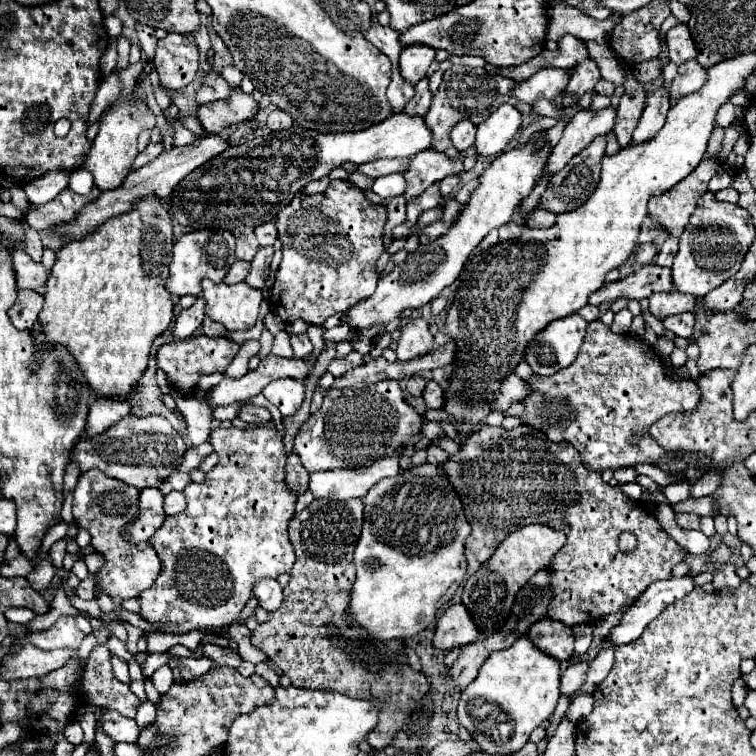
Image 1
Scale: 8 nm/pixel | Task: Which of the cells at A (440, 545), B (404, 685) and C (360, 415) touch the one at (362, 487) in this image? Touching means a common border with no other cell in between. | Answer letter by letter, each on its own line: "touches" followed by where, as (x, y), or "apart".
A: touches (380, 480)
B: touches (337, 498)
C: touches (357, 467)

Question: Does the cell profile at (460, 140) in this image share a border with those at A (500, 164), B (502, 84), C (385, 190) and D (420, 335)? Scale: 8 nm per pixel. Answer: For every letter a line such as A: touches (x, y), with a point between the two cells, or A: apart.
A: apart
B: touches (453, 127)
C: apart
D: apart

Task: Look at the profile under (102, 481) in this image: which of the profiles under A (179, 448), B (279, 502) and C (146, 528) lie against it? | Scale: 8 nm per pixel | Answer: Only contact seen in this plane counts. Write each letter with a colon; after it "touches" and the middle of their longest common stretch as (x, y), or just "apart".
A: touches (112, 477)
B: touches (161, 568)
C: touches (135, 522)

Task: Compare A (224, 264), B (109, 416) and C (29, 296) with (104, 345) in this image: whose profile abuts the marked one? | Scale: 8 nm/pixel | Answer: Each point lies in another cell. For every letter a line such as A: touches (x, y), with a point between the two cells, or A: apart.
A: touches (168, 271)
B: touches (112, 398)
C: touches (39, 311)

